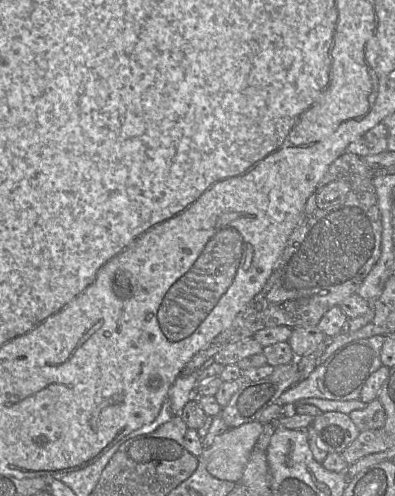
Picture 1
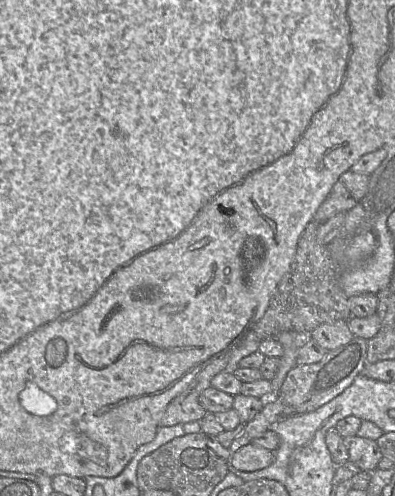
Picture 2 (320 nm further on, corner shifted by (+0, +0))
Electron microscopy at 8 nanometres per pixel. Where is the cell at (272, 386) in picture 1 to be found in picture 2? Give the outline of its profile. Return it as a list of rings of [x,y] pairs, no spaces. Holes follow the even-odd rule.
[[[354,337],[347,344],[328,351],[317,363],[295,366],[288,372],[277,400],[292,406],[295,414],[314,411],[330,402],[348,388],[357,376],[364,373],[367,364],[367,346],[366,339]]]

